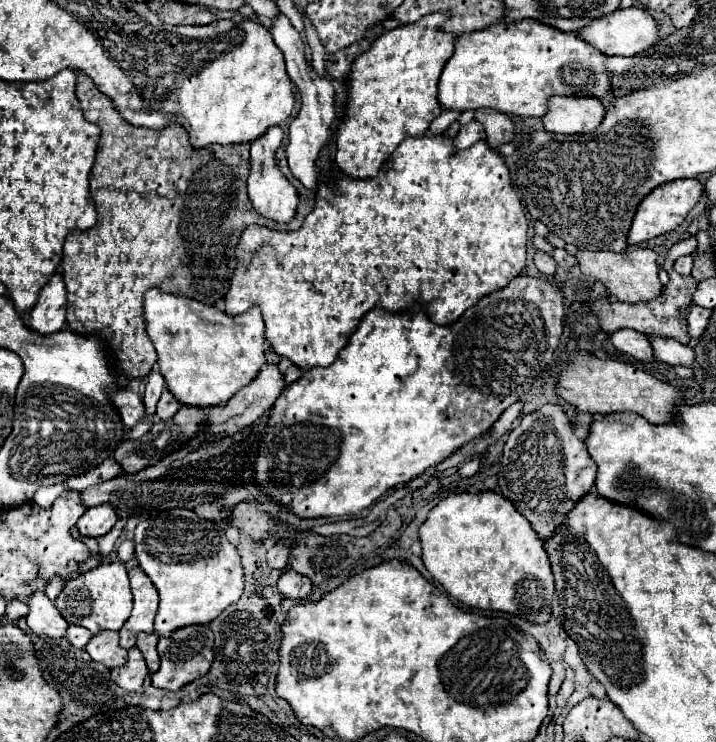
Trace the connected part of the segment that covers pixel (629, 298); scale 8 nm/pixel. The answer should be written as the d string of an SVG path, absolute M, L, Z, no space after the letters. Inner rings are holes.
M636 248L636 250L624 252L624 254L580 250L576 254L576 258L578 258L582 274L592 276L594 280L600 280L606 286L608 294L618 298L620 302L628 302L628 304L650 302L650 300L656 300L664 292L664 286L658 280L656 252L650 250L650 248Z

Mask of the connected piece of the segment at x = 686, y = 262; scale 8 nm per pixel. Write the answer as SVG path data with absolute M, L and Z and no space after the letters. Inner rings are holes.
M686 255L679 257L673 265L673 269L682 275L691 275L693 268L693 257Z

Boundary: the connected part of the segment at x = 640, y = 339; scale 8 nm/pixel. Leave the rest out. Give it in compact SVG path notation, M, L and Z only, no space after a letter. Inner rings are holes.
M622 328L614 334L610 334L610 338L612 338L612 344L620 352L624 352L636 360L642 360L642 362L654 362L654 348L650 348L650 338L646 334L638 334L634 330Z

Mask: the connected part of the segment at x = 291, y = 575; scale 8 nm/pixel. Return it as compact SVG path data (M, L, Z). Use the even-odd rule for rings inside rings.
M284 572L278 580L278 590L282 592L284 598L304 600L310 596L312 584L310 580L306 580L306 576L298 576L296 572Z

